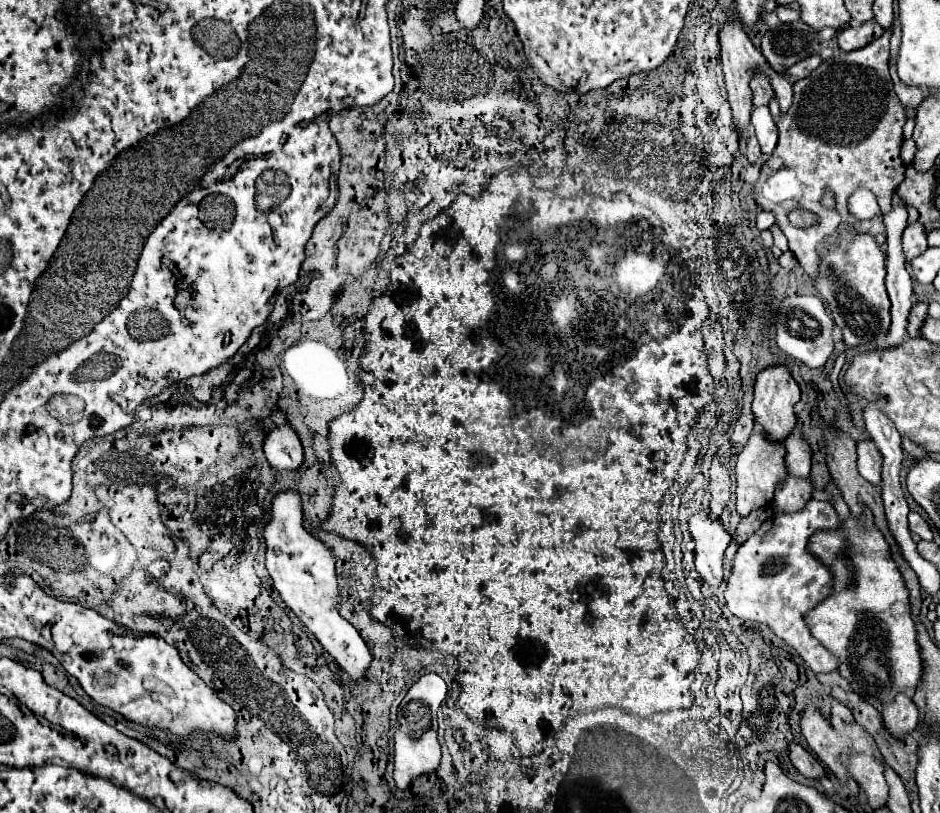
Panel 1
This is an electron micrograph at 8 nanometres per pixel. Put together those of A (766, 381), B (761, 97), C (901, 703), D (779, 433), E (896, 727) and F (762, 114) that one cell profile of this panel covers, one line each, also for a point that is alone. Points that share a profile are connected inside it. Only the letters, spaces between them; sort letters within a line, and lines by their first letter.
A D
B
C E
F

